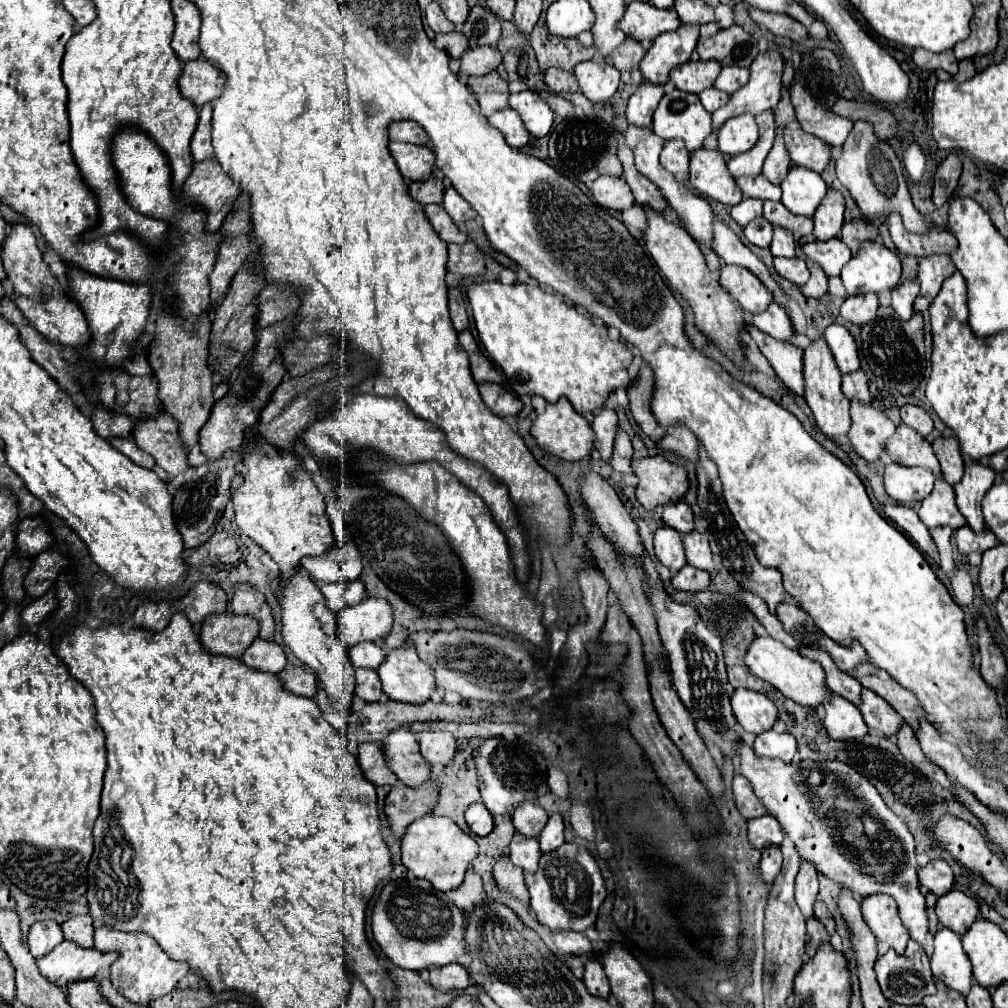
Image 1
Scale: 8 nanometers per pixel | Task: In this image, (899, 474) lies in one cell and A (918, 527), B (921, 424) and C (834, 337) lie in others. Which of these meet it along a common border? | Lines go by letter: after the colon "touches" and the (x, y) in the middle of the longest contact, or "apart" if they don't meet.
A: touches (906, 505)
B: apart
C: apart

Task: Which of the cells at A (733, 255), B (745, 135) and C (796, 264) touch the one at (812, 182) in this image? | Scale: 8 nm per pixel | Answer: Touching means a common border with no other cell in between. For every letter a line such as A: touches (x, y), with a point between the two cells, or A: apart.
A: apart
B: apart
C: apart

